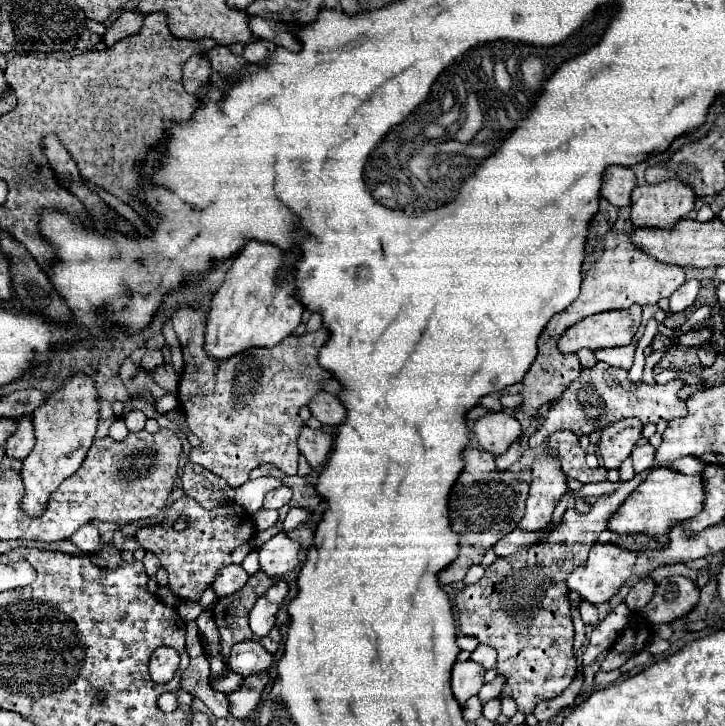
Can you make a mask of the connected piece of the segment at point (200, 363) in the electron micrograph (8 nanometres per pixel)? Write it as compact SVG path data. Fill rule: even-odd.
M205 294L201 302L181 306L173 312L173 328L181 342L185 372L179 386L179 404L185 412L189 430L201 438L201 446L191 450L189 460L205 466L207 470L223 476L229 486L239 488L249 480L249 472L263 462L275 464L287 476L297 474L297 436L299 428L303 428L303 420L299 418L299 408L309 404L315 394L323 392L323 384L333 378L333 372L319 366L319 350L329 340L329 332L321 326L315 332L305 332L301 336L291 334L283 342L273 348L247 348L231 358L217 360L205 354L205 324L211 308L213 294Z

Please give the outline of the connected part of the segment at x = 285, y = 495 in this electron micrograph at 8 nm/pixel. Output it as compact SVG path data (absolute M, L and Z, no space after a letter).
M281 486L281 488L275 488L275 490L267 492L267 496L265 496L265 508L279 510L281 506L285 506L291 500L291 494L293 494L293 490L289 486Z

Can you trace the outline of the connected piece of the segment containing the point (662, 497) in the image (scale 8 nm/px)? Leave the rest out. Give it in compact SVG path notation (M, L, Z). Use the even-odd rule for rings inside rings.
M665 466L655 468L639 484L639 488L625 500L625 504L617 510L617 514L609 520L609 530L615 530L619 534L631 534L631 532L645 532L651 536L665 534L669 530L669 524L697 516L703 510L703 500L705 500L703 474L687 476L675 472L673 468L665 468Z

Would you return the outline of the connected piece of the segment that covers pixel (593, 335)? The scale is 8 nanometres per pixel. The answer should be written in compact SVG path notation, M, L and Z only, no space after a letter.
M631 306L629 310L595 314L567 328L557 348L559 352L569 354L581 348L601 350L601 348L625 346L635 336L639 324L641 324L641 306Z

